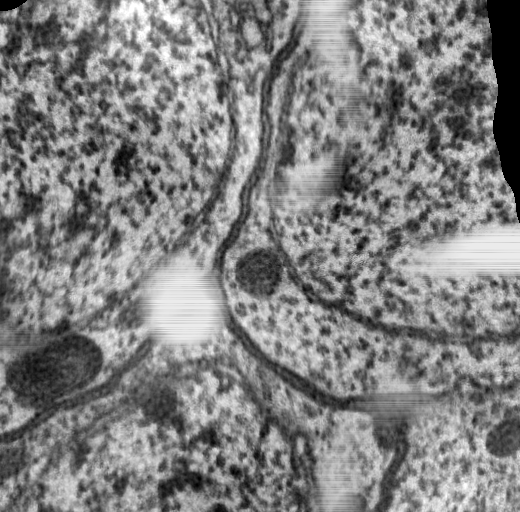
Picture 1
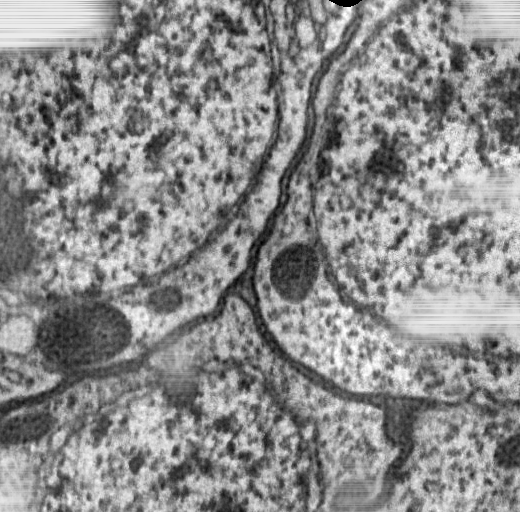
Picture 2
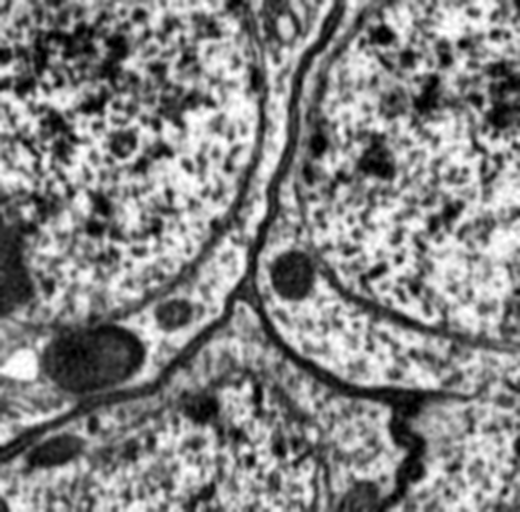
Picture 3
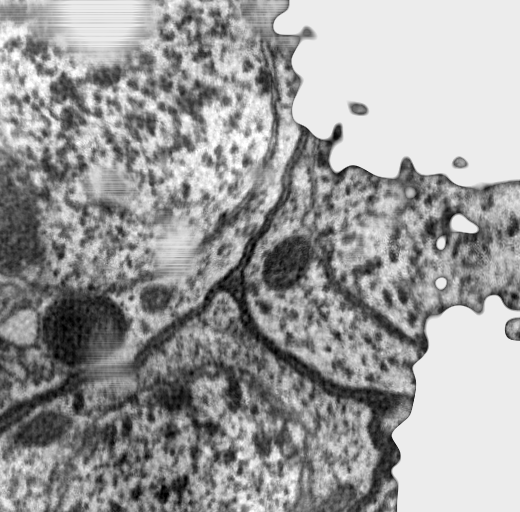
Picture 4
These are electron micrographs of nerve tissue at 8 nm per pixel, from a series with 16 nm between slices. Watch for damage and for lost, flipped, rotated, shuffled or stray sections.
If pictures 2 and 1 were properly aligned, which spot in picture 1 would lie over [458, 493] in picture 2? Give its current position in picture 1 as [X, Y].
[454, 487]

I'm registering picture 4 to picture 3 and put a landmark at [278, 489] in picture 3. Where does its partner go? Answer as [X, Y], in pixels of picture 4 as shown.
[260, 488]

